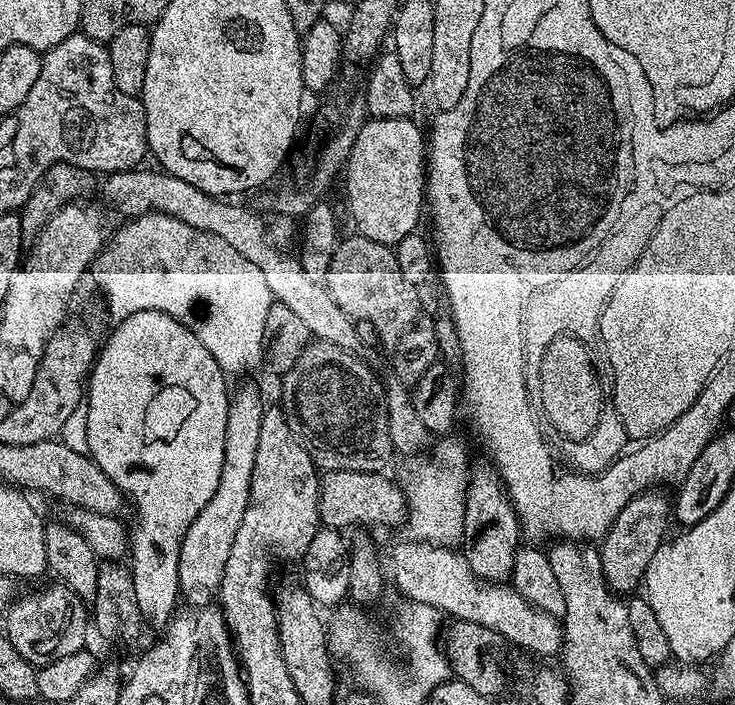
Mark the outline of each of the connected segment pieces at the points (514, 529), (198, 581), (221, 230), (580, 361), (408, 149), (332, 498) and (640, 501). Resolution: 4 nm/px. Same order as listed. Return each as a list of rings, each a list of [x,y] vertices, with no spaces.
[[[473,471],[468,477],[468,497],[464,503],[464,535],[462,554],[479,580],[511,581],[516,551],[522,546],[519,517],[508,496],[508,489],[500,480],[499,472]]]
[[[244,388],[240,393],[231,397],[228,405],[228,417],[226,418],[226,454],[222,462],[222,478],[218,480],[218,490],[214,492],[214,498],[210,498],[210,502],[202,510],[202,514],[198,514],[198,518],[194,518],[194,522],[186,530],[186,534],[180,543],[180,561],[178,562],[178,578],[180,579],[180,590],[185,597],[189,596],[192,602],[208,602],[213,599],[214,593],[219,589],[222,582],[222,574],[226,570],[226,558],[230,558],[230,546],[234,546],[234,534],[238,534],[238,526],[242,526],[242,518],[248,509],[248,499],[250,498],[250,486],[252,485],[252,475],[254,474],[254,462],[258,458],[258,436],[262,431],[262,418],[264,417],[265,401],[260,401],[260,396],[252,388]]]
[[[144,170],[114,172],[105,179],[108,181],[104,184],[104,196],[121,212],[121,217],[135,218],[148,212],[161,212],[186,222],[186,226],[218,234],[218,238],[230,242],[230,246],[234,246],[234,250],[238,250],[242,258],[250,258],[250,262],[254,262],[254,266],[262,270],[266,277],[266,286],[270,286],[272,291],[273,301],[288,306],[316,340],[337,344],[348,352],[360,354],[365,351],[353,319],[339,308],[321,281],[308,276],[306,270],[302,270],[295,255],[287,256],[272,245],[274,240],[270,235],[270,228],[264,225],[264,220],[258,213],[251,212],[240,204],[232,204],[236,202],[206,194],[198,190],[198,186],[190,186],[190,182],[182,182],[182,178],[174,178],[163,170],[140,171]]]
[[[562,334],[552,342],[542,358],[539,368],[538,402],[551,426],[574,444],[583,443],[597,431],[602,420],[602,381],[589,367],[588,357],[571,335]]]
[[[375,118],[365,119],[364,125],[358,130],[358,134],[354,138],[354,146],[349,152],[346,163],[346,173],[348,177],[344,180],[344,192],[348,195],[348,212],[352,215],[352,224],[357,233],[371,241],[384,243],[389,246],[394,246],[398,242],[402,242],[402,238],[406,238],[406,234],[417,231],[420,224],[420,211],[425,211],[426,208],[426,136],[420,133],[420,128],[415,124],[415,119],[412,118]]]
[[[334,470],[324,472],[320,478],[318,512],[323,527],[345,530],[363,526],[372,528],[396,528],[405,523],[406,501],[401,485],[387,480],[384,472],[355,472],[354,470]]]
[[[660,490],[640,492],[630,502],[626,502],[626,506],[622,506],[622,514],[614,518],[610,530],[598,544],[602,574],[613,592],[625,594],[641,587],[650,566],[650,558],[654,558],[666,539],[664,531],[668,528],[668,520],[670,524],[670,500]]]

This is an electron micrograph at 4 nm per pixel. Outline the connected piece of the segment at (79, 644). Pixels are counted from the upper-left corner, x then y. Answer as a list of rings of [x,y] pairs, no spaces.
[[[53,583],[53,588],[40,588],[13,600],[8,610],[6,637],[18,654],[33,666],[54,664],[70,654],[85,651],[90,632],[90,612],[85,601],[63,584]]]

